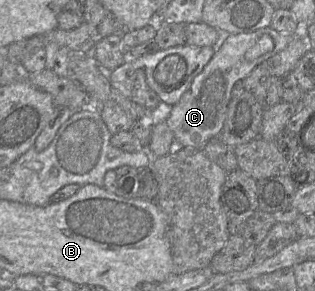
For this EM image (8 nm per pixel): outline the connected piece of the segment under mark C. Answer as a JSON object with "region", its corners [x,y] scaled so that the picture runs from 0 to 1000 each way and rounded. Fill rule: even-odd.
{"region":[[[857,89],[778,113],[702,113],[679,189],[622,258],[568,347],[540,375],[530,426],[565,502],[638,512],[667,478],[689,471],[708,440],[740,299],[810,230],[898,172],[940,117],[902,117]]]}

